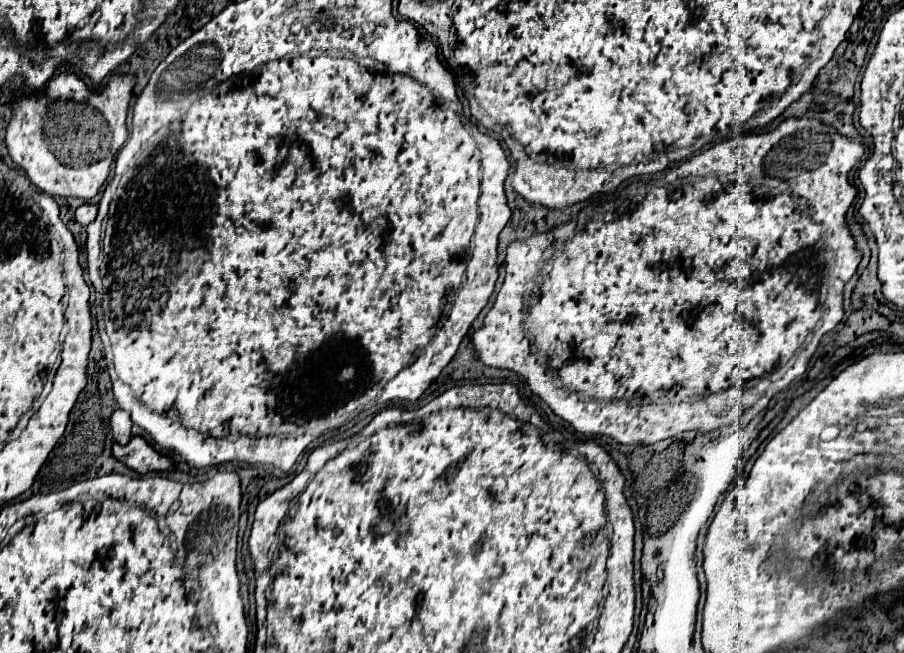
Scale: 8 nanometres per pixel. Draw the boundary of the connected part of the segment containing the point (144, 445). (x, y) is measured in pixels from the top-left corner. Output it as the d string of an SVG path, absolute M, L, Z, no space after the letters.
M134 436L126 446L114 444L112 446L114 456L124 462L128 468L146 474L146 472L164 472L164 470L174 470L172 458L166 458L158 454L144 438Z

